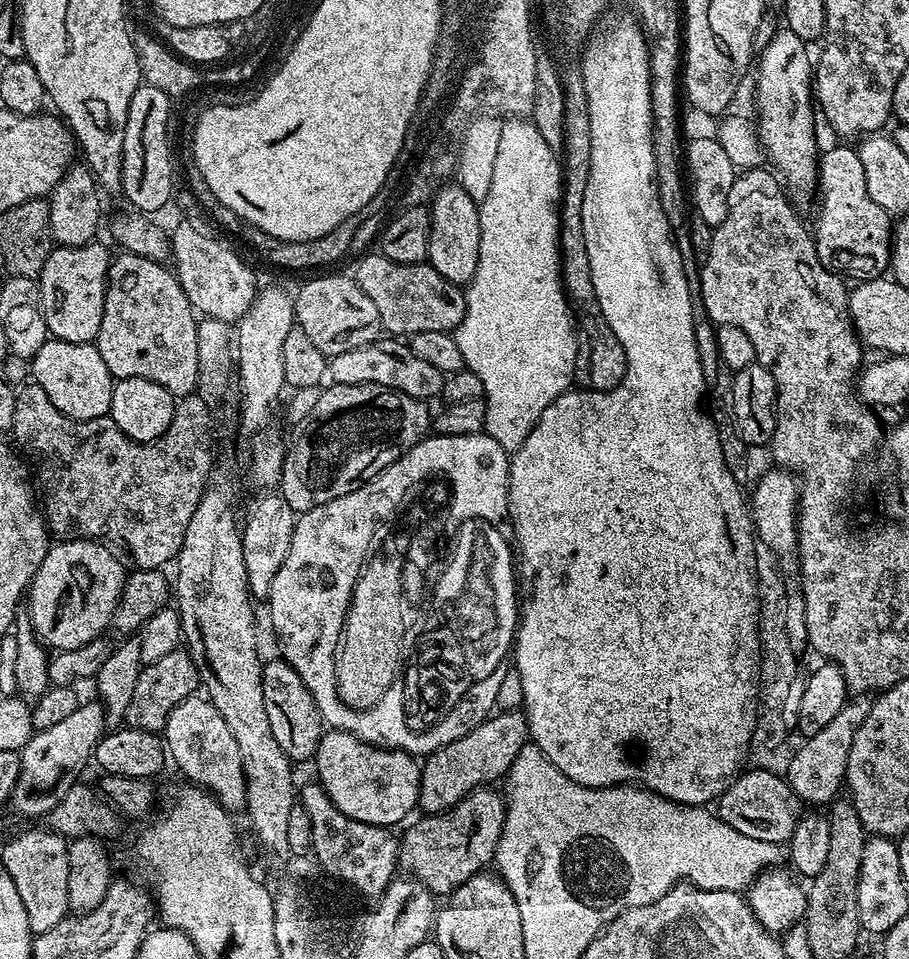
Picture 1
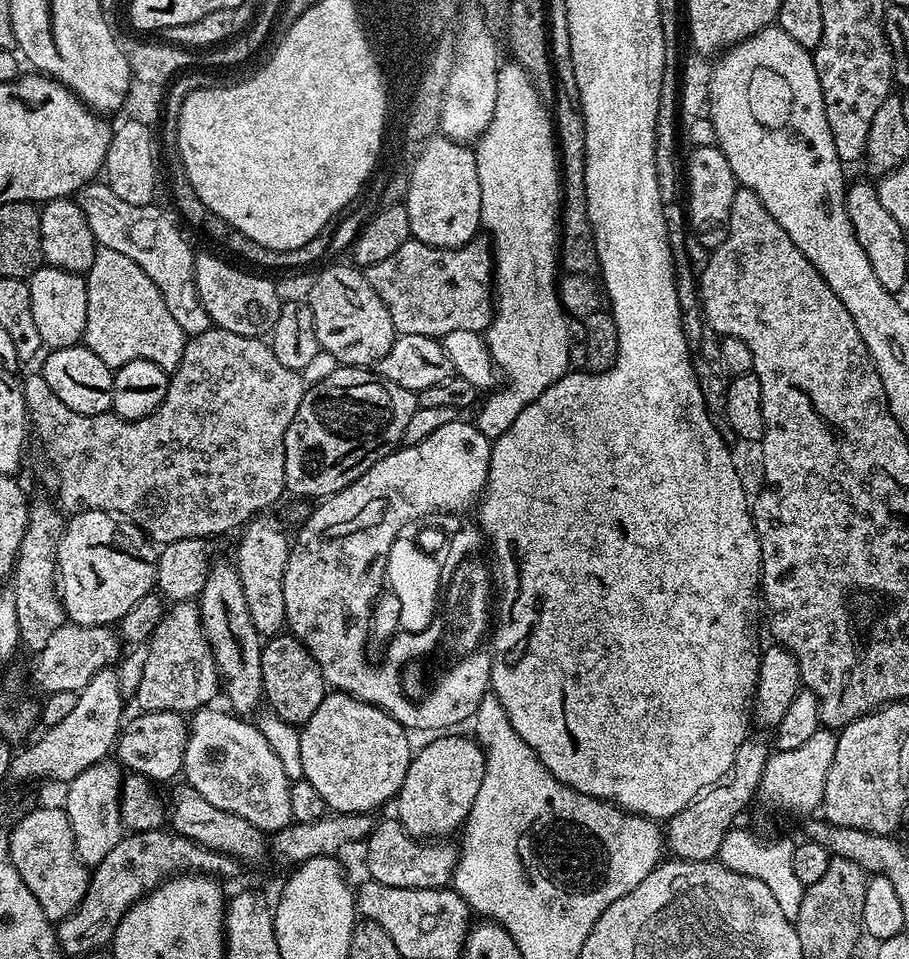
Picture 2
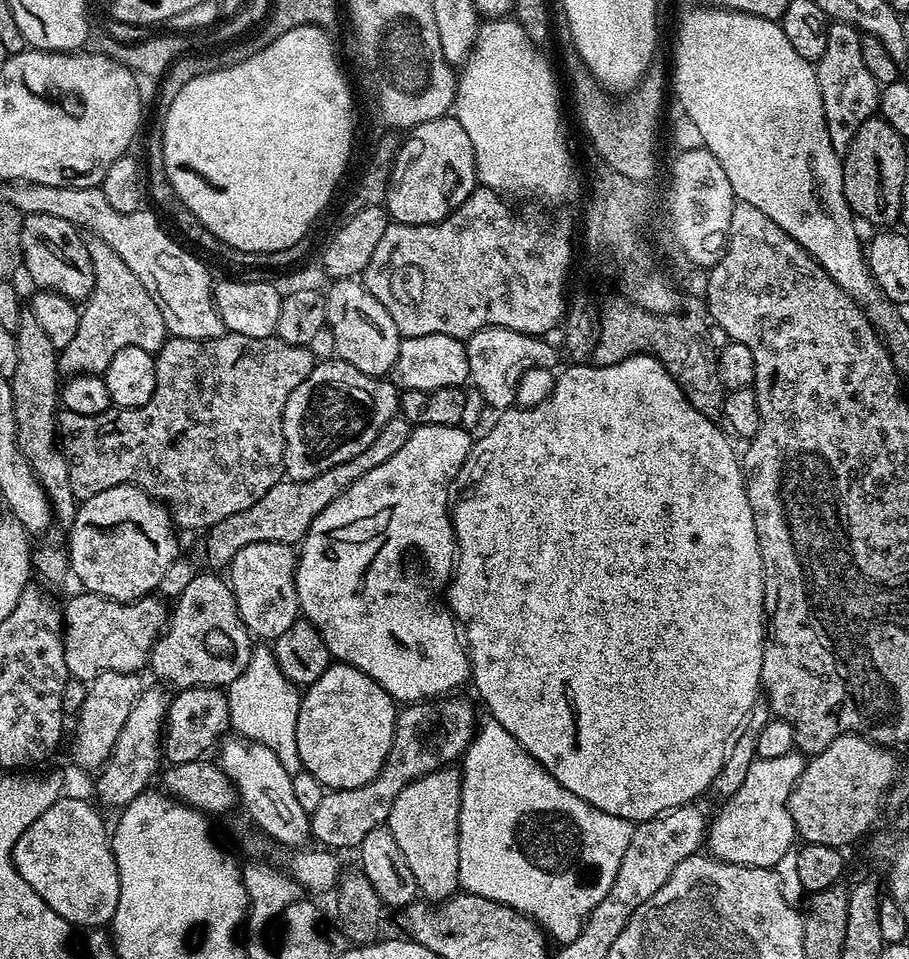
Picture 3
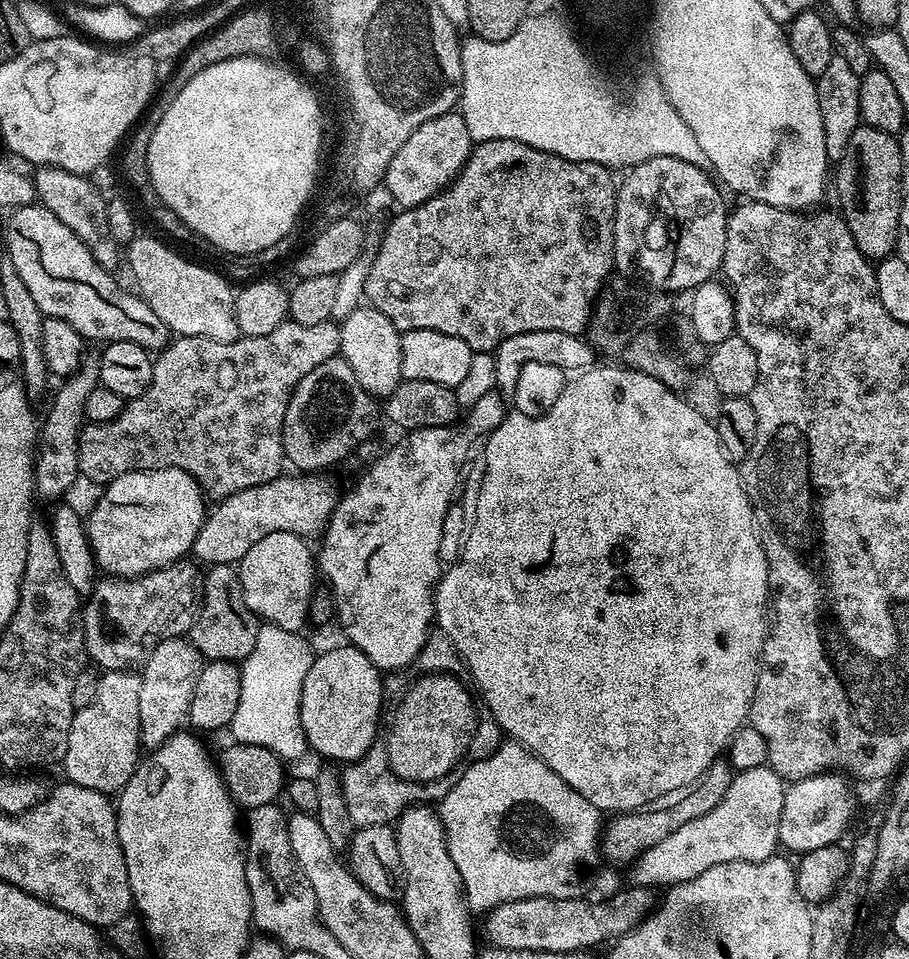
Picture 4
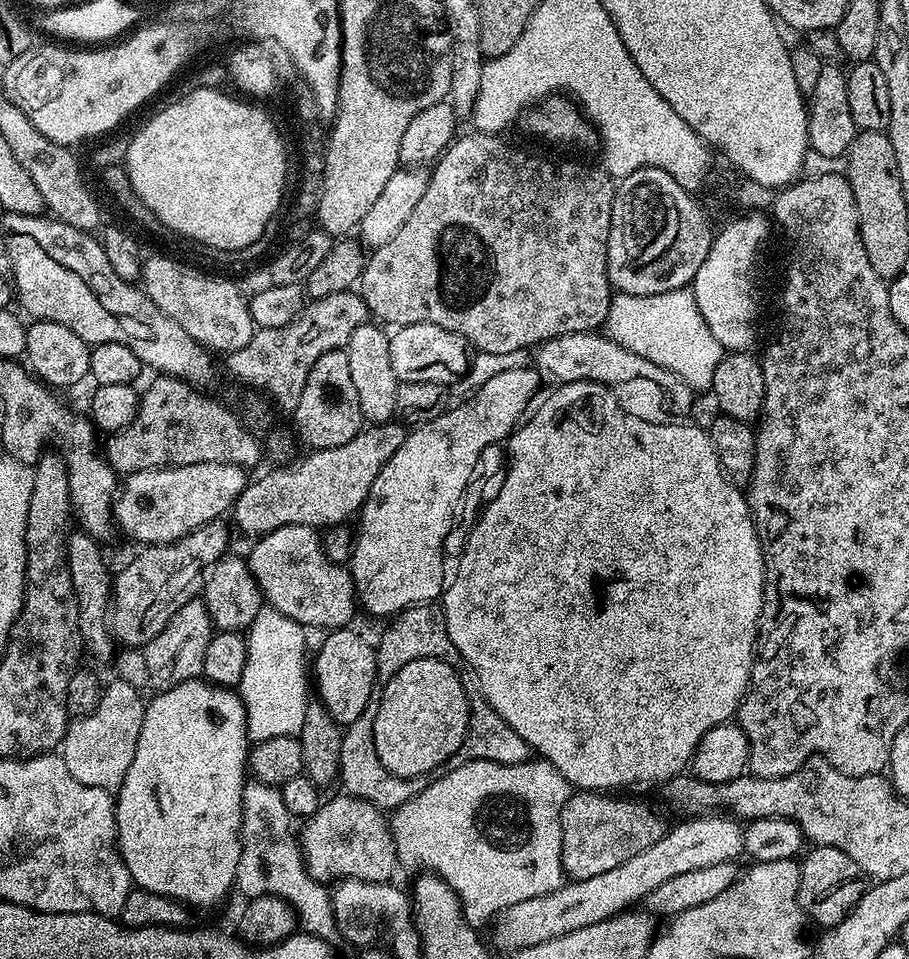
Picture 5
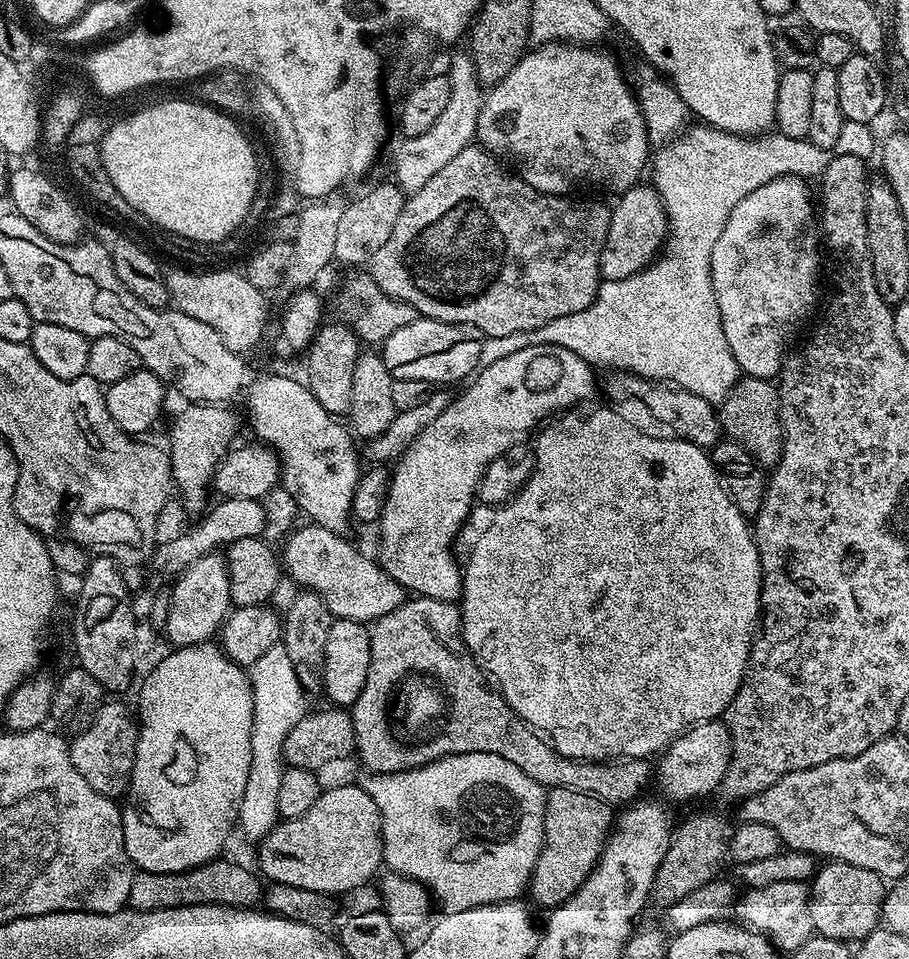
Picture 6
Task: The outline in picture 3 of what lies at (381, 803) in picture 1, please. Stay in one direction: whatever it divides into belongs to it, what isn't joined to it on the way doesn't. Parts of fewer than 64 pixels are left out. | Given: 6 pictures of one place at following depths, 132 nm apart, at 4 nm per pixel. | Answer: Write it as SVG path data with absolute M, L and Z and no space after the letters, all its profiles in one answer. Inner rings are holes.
M329 663L328 668L313 684L303 689L298 710L298 726L294 729L296 736L296 756L300 759L299 767L314 774L328 790L354 790L366 786L382 770L390 754L390 746L396 733L397 701L393 700L374 678L362 674L349 664Z

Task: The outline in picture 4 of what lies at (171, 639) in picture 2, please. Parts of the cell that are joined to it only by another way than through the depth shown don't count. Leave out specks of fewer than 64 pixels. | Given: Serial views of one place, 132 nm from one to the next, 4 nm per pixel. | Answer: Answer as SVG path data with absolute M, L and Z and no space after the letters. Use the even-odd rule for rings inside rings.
M213 564L202 576L202 599L195 620L192 621L190 639L205 661L230 660L242 662L258 642L262 623L246 606L237 569L231 564Z

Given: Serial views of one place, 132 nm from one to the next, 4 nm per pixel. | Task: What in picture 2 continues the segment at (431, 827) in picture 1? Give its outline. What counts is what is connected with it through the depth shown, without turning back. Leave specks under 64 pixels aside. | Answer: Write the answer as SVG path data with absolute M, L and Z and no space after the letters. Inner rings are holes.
M389 818L375 825L366 837L368 844L368 872L373 880L386 886L403 888L446 888L452 883L458 861L457 845L452 842L418 840L400 825L399 820Z

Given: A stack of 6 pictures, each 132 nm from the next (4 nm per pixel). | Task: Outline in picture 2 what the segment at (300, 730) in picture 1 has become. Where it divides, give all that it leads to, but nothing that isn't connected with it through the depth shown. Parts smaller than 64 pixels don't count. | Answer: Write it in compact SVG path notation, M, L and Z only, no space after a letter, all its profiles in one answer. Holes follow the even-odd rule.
M277 634L267 641L260 649L262 658L263 699L268 700L271 713L288 724L303 726L314 710L322 706L322 698L326 694L326 685L322 678L322 670L318 662L302 646L298 637L291 634Z

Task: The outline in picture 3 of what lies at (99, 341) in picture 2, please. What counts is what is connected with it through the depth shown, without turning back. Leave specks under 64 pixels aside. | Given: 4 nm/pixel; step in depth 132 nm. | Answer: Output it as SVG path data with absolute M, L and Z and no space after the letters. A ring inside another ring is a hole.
M89 235L84 245L90 254L90 266L94 266L94 290L80 308L78 331L65 348L59 349L60 375L98 376L104 373L106 366L118 350L126 350L126 346L138 346L153 354L160 351L169 335L166 322L162 322L162 310L154 298L150 298L150 290L138 282L134 270L102 242L102 238Z

